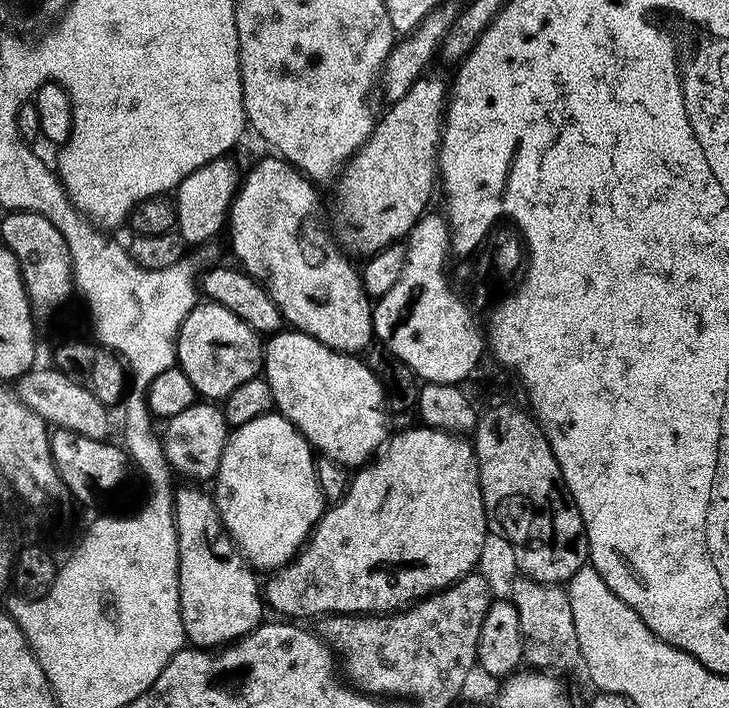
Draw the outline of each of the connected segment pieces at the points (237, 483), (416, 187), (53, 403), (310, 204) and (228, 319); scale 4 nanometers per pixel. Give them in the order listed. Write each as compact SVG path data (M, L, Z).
M273 410L265 416L231 429L214 481L214 499L225 531L236 543L249 565L257 571L275 571L285 566L307 543L312 529L326 511L326 501L318 480L314 450L287 418Z
M431 74L421 76L414 82L414 86L410 86L410 90L401 100L393 100L387 105L388 113L379 117L367 142L348 159L343 172L334 184L336 187L334 232L339 243L349 253L357 252L360 258L371 258L377 252L389 248L391 244L403 241L408 231L419 222L429 207L428 199L432 196L432 187L437 187L438 184L438 149L442 139L444 109L449 91L449 85L442 77Z
M33 366L16 377L14 381L16 399L21 400L30 410L34 410L34 414L42 417L53 429L65 428L77 432L79 436L107 441L108 431L112 428L112 420L108 417L109 405L103 404L97 396L90 394L88 387L81 384L77 377L61 372L55 366L40 367Z
M268 154L265 160L258 161L249 172L243 173L240 188L226 217L226 236L232 239L232 252L241 260L239 263L243 271L260 281L264 289L272 293L278 310L295 331L305 332L310 338L330 346L336 352L360 354L374 340L374 304L364 288L361 273L352 269L351 262L347 260L349 257L330 231L329 221L328 224L324 221L324 208L320 205L316 188L313 181L293 168L287 160L276 154Z
M211 302L197 303L182 322L176 336L176 364L190 378L194 390L205 401L223 402L230 390L261 375L264 344L261 337L242 318L230 314L226 306Z

